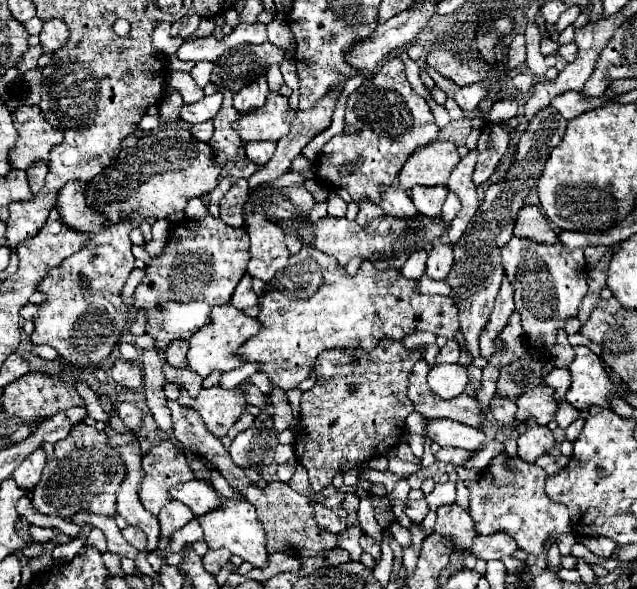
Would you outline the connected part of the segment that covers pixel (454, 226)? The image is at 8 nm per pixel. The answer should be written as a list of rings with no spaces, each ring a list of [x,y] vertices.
[[[471,150],[467,156],[461,158],[461,162],[455,166],[447,188],[455,190],[461,198],[461,212],[457,214],[457,218],[451,222],[449,226],[449,238],[451,242],[457,242],[459,236],[465,232],[467,224],[471,222],[471,218],[475,216],[477,208],[479,208],[479,200],[477,200],[477,188],[473,184],[473,168],[477,162],[477,150]]]

